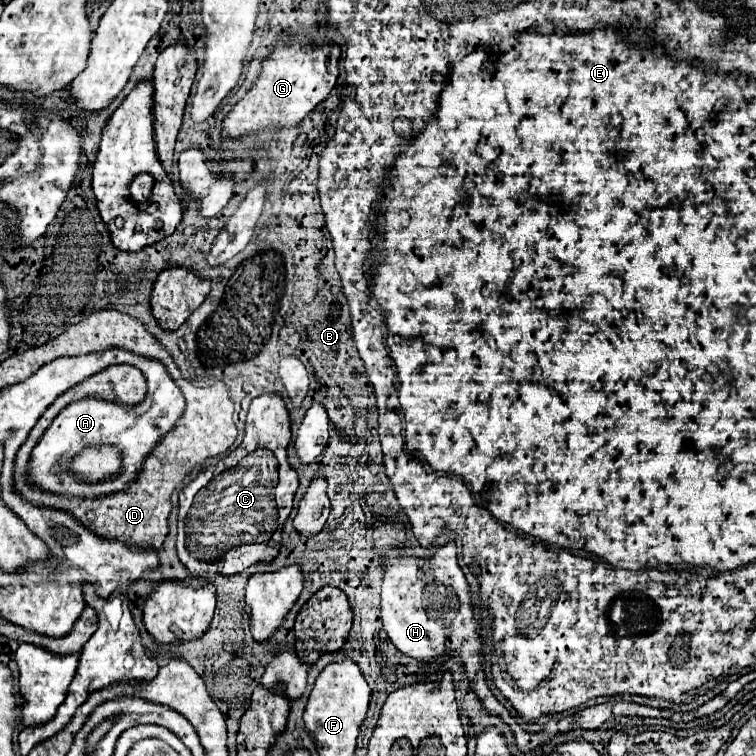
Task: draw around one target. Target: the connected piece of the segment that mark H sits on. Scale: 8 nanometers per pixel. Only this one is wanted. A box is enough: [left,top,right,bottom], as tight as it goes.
[381,542,643,752]

